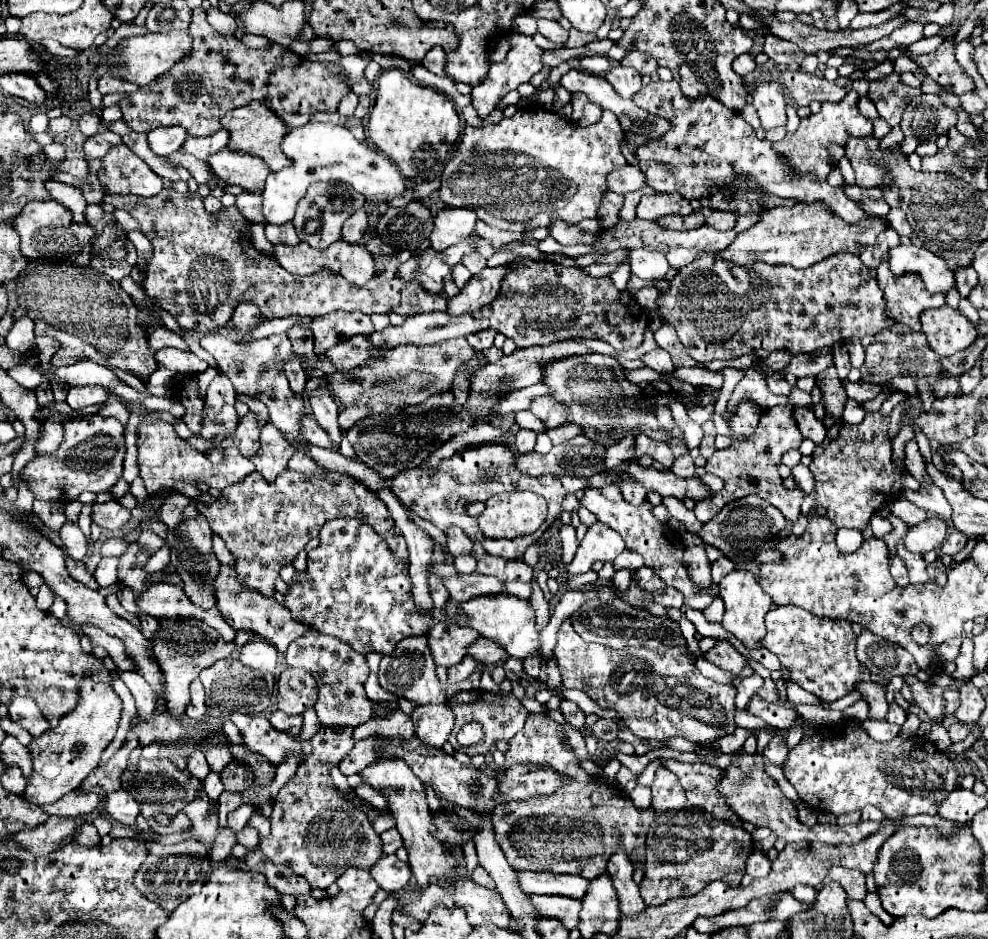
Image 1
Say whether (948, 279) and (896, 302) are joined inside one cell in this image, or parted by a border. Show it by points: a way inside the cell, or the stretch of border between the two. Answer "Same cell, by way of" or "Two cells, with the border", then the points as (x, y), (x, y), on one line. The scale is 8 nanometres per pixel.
Two cells, with the border (886, 260), (893, 275), (901, 276), (916, 272), (916, 274), (920, 274), (925, 282), (925, 287), (931, 293), (945, 294)

